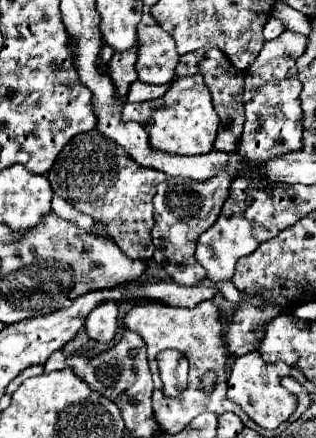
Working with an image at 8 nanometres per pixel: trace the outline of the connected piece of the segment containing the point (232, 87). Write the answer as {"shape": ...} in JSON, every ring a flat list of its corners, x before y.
{"shape":[[211,48,208,51,194,51,188,55,182,55,178,65,176,65,176,77,184,75,194,75,202,73,204,81,212,93,214,109,220,117,220,127,218,127,218,137,214,149,220,151,236,151,236,145,240,145,240,129,244,125,244,103,242,103,242,91,244,91,244,77,240,71,236,71,230,60,226,59,220,49]]}

